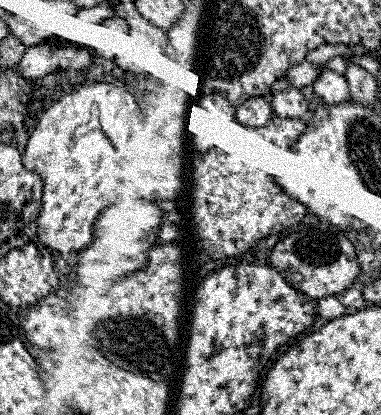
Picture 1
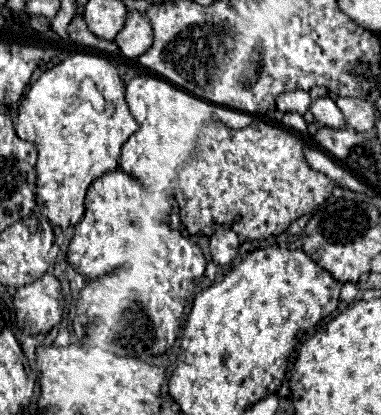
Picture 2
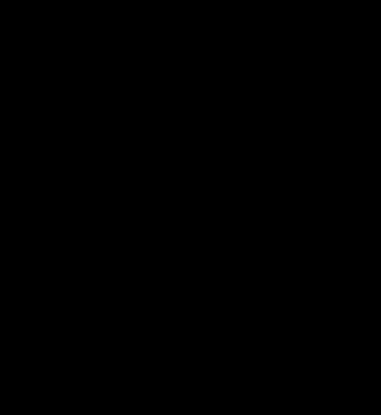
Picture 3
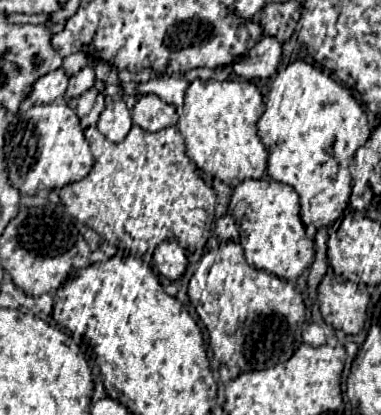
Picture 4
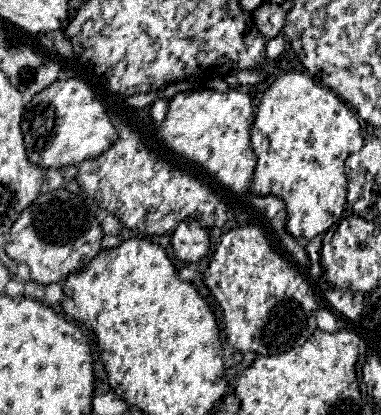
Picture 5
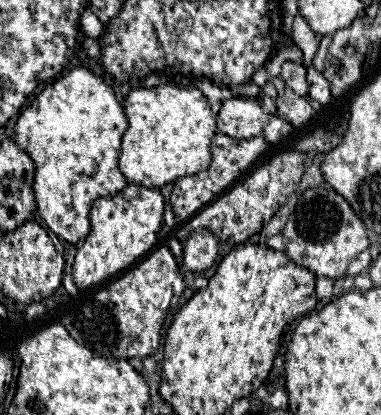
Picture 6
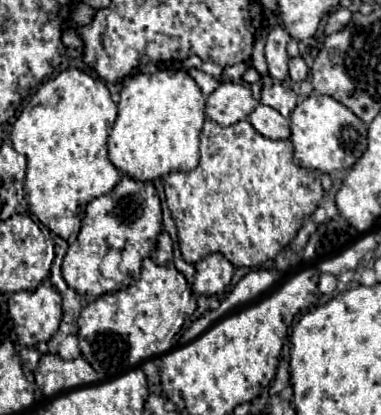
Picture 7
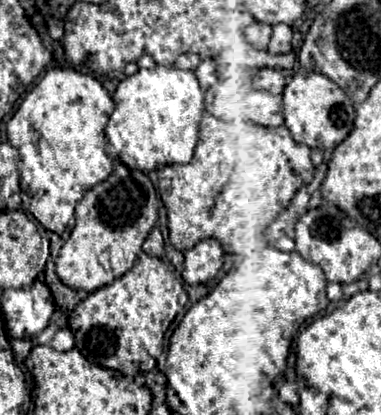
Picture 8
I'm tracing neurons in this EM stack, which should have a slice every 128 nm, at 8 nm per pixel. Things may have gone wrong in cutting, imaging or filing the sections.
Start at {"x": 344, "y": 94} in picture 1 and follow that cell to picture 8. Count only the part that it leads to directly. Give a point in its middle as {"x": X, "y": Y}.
{"x": 259, "y": 34}

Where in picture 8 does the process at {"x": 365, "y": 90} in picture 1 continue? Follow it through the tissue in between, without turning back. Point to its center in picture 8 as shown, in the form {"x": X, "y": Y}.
{"x": 281, "y": 45}

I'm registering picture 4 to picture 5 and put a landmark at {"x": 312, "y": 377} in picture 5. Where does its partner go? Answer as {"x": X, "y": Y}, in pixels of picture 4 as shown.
{"x": 298, "y": 392}

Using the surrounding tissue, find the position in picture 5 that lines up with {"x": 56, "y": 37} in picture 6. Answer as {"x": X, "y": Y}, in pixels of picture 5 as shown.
{"x": 320, "y": 41}

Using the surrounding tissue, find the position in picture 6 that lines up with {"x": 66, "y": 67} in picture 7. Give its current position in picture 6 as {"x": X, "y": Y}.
{"x": 69, "y": 67}

